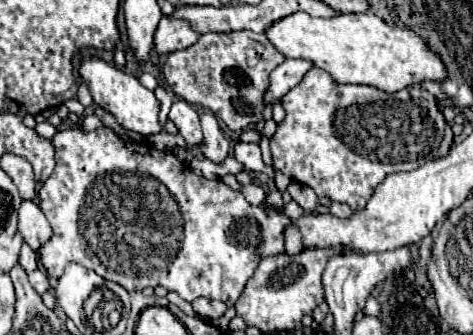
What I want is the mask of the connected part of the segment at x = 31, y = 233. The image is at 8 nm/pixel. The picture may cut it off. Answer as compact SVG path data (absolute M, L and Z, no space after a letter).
M35 201L21 203L21 207L19 207L19 233L33 247L33 251L39 251L39 245L43 245L43 241L49 241L49 237L51 237L49 221Z

